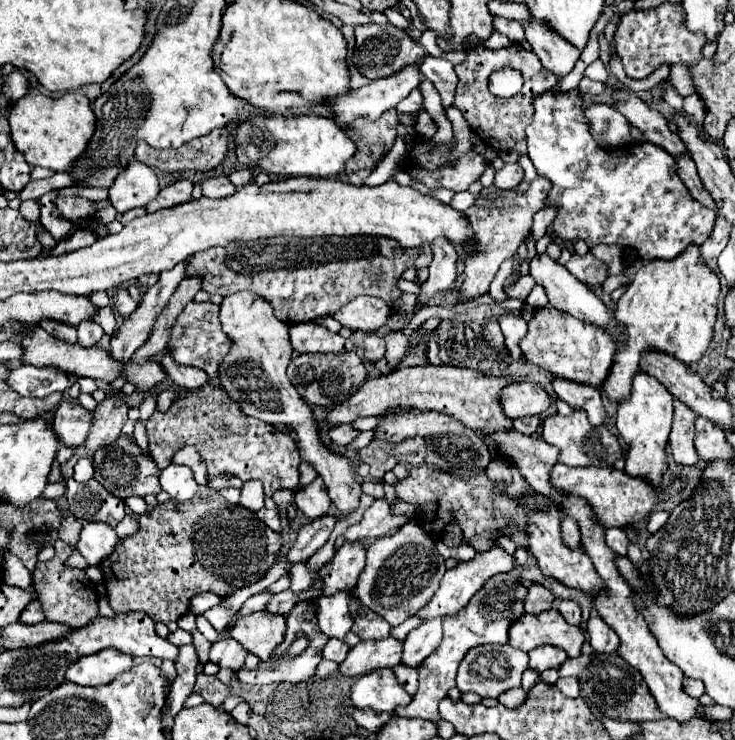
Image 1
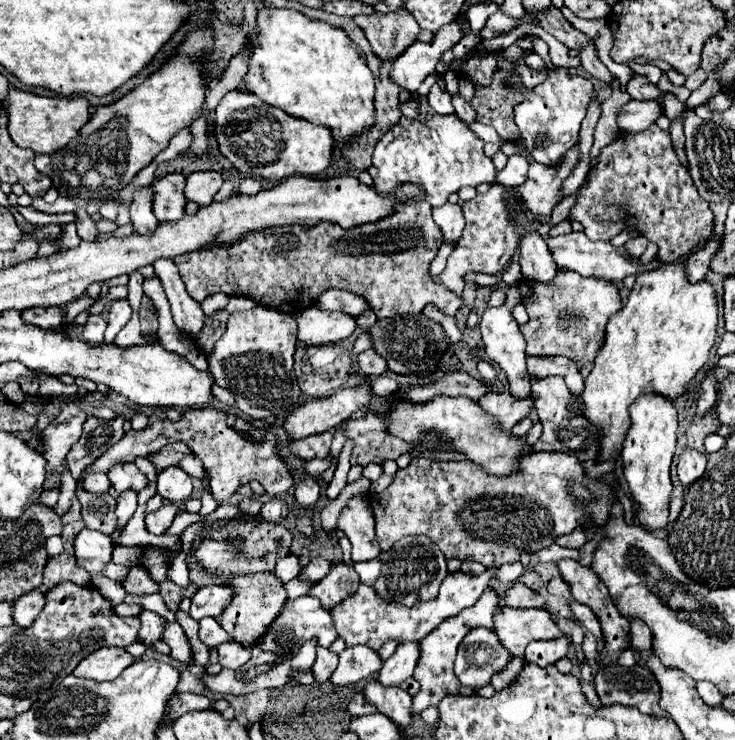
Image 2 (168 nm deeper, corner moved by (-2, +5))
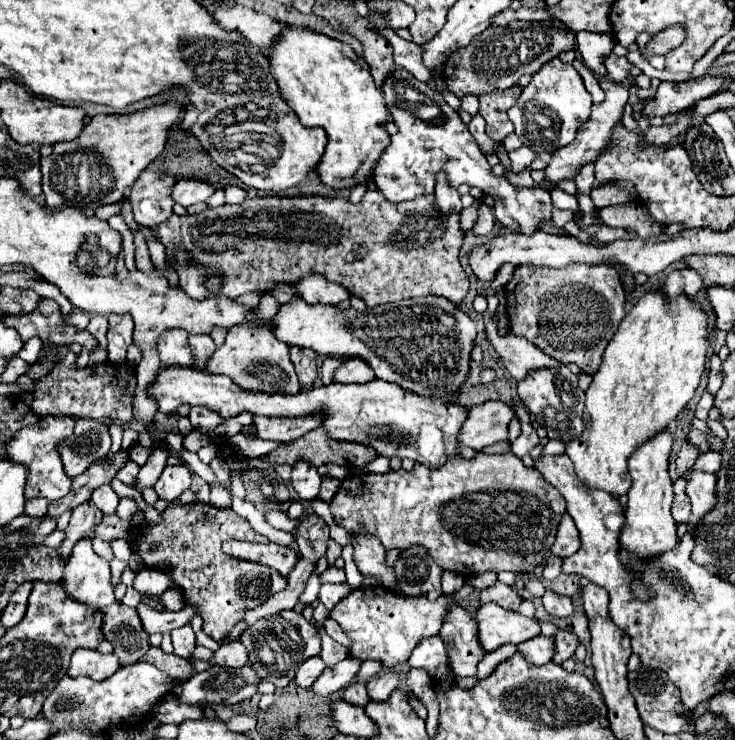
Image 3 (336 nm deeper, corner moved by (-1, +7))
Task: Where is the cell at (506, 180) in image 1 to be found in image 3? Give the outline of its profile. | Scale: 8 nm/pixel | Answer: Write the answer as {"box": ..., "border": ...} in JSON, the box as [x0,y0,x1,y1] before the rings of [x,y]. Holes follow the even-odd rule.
{"box":[509,147,537,173],"border":[[[521,147],[521,149],[517,149],[517,151],[511,151],[509,153],[509,159],[511,159],[511,165],[513,165],[513,171],[517,173],[517,171],[523,171],[525,167],[529,167],[535,159],[537,159],[537,153],[535,151],[531,151],[529,147]]]}

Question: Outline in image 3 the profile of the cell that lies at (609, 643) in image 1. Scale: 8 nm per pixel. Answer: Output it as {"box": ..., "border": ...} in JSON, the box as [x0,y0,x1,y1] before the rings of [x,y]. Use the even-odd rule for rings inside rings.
{"box":[541,591,573,617],"border":[[[545,591],[545,595],[541,597],[541,603],[545,607],[545,611],[553,617],[569,617],[573,615],[573,603],[569,597],[557,595],[555,591]]]}

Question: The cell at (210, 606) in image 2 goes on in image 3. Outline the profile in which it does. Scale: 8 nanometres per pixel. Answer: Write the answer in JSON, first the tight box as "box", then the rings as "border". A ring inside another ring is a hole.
{"box":[137,603,195,635],"border":[[[139,603],[137,611],[139,611],[139,615],[143,619],[143,627],[147,629],[149,635],[151,633],[165,633],[175,627],[183,627],[195,615],[195,611],[191,611],[191,607],[187,607],[187,605],[181,611],[171,613],[171,611],[155,611],[147,603]]]}

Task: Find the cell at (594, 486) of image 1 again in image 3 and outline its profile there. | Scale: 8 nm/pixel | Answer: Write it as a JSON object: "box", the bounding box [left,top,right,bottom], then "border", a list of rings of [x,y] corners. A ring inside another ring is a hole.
{"box":[329,451,565,577],"border":[[[483,451],[473,459],[451,455],[447,457],[445,465],[437,469],[415,463],[413,471],[399,469],[385,475],[349,475],[341,481],[329,507],[335,523],[347,529],[351,535],[359,533],[363,527],[363,531],[377,537],[385,549],[425,547],[441,569],[459,573],[463,577],[485,571],[531,573],[551,555],[549,549],[555,541],[559,519],[565,513],[563,497],[539,475],[537,469],[527,467],[513,453],[487,455]]]}

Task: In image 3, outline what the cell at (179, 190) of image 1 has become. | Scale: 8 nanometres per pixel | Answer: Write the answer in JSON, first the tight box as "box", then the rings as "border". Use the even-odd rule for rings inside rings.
{"box":[129,171,175,227],"border":[[[143,171],[129,187],[129,201],[139,227],[153,227],[163,223],[173,213],[171,187],[175,179],[163,171]]]}

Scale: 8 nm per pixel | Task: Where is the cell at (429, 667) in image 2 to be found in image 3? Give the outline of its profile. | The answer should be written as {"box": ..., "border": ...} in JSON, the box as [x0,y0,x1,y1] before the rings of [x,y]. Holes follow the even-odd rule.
{"box":[409,635,449,681],"border":[[[439,635],[423,639],[409,657],[409,667],[423,667],[429,671],[433,681],[441,681],[449,669],[449,659]]]}

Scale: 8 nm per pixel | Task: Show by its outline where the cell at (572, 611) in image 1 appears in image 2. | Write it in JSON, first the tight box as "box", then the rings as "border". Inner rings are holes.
{"box":[556,617,584,653],"border":[[[560,617],[556,623],[558,623],[558,627],[562,629],[562,633],[568,635],[568,639],[572,639],[572,643],[576,645],[576,651],[580,653],[580,651],[582,651],[580,645],[582,645],[582,637],[584,637],[584,633],[582,633],[582,627],[578,625],[578,621],[574,621],[574,619],[566,619],[566,617]]]}

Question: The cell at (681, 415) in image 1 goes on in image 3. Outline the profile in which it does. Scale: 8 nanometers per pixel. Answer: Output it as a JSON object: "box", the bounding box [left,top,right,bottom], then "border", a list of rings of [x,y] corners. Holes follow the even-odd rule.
{"box":[685,471,717,519],"border":[[[687,471],[685,475],[689,477],[687,495],[691,499],[693,515],[695,519],[703,519],[717,505],[717,491],[715,491],[717,477],[705,471]]]}

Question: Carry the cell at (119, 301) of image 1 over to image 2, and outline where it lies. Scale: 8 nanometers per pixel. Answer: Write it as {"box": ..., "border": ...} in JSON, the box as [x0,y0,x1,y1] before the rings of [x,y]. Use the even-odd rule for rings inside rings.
{"box":[106,299,132,343],"border":[[[118,299],[112,303],[110,313],[108,313],[108,329],[106,329],[106,341],[114,343],[116,333],[130,321],[132,317],[132,307],[126,299]]]}

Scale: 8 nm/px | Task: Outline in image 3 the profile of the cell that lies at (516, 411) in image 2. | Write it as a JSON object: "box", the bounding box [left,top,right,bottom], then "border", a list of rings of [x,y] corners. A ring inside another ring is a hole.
{"box":[459,401,515,451],"border":[[[487,401],[469,411],[467,421],[461,425],[459,441],[475,451],[507,439],[507,425],[515,411],[501,401]]]}

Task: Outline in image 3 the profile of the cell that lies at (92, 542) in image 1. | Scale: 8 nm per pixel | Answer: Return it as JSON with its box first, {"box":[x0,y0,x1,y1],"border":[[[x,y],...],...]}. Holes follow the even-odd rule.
{"box":[61,539,115,609],"border":[[[81,539],[65,565],[61,585],[67,595],[93,609],[103,609],[115,603],[111,589],[109,563],[95,555],[91,539]]]}

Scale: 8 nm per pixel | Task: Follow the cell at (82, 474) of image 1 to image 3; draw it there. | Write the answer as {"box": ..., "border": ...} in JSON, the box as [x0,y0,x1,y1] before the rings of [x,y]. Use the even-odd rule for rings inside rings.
{"box":[91,485,119,515],"border":[[[103,485],[97,487],[91,495],[91,501],[95,503],[95,507],[103,513],[103,515],[115,515],[117,505],[119,505],[119,497],[117,493],[111,489],[111,485]]]}

